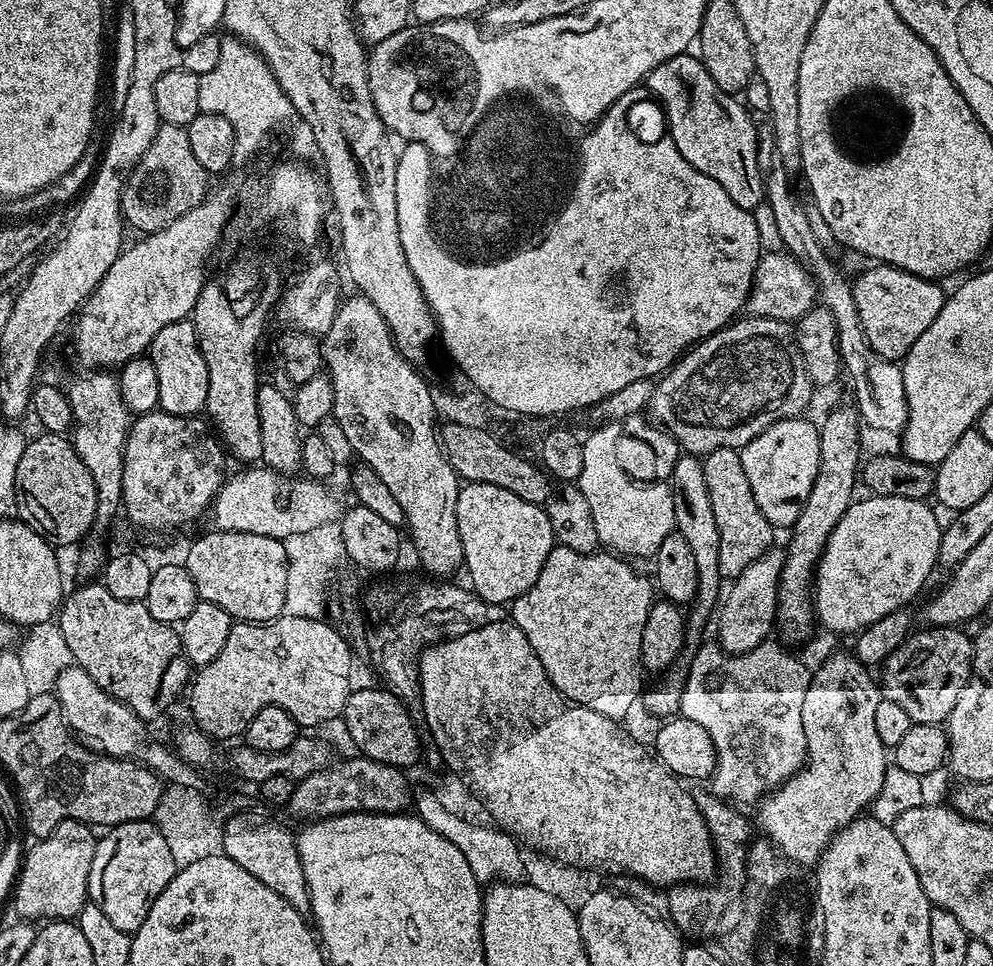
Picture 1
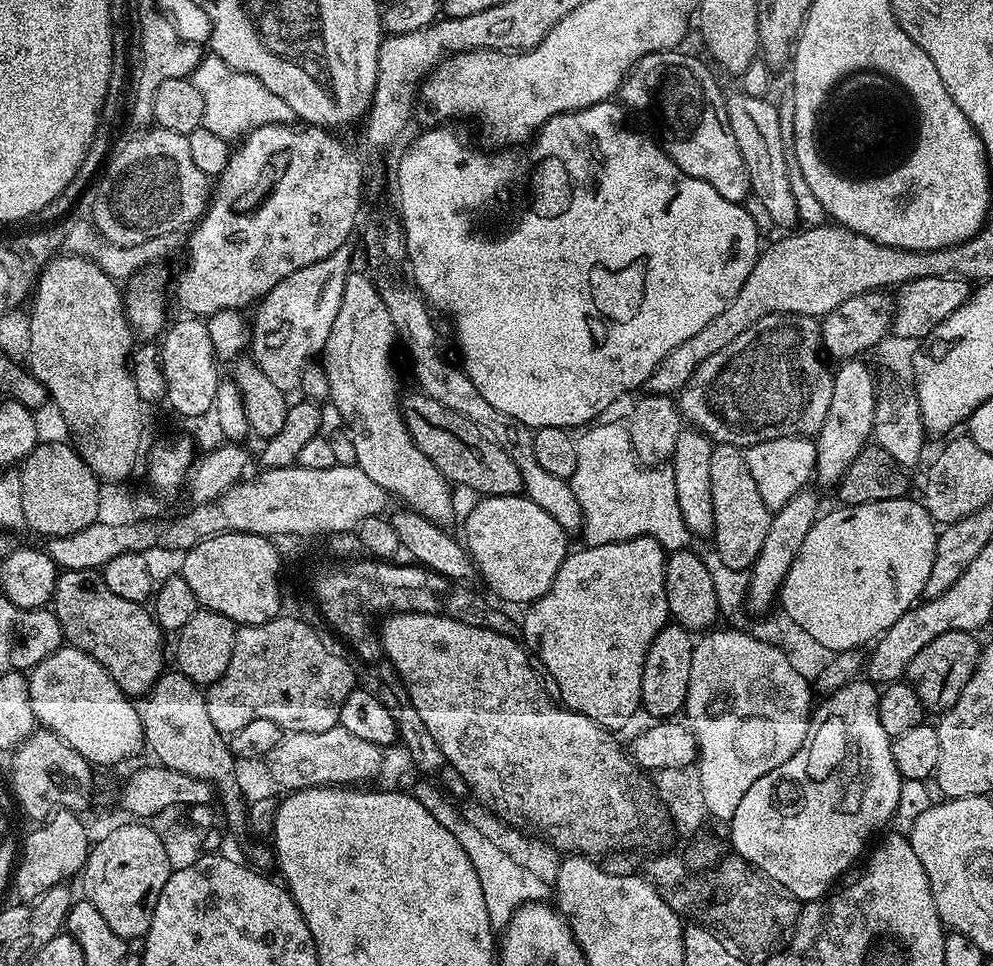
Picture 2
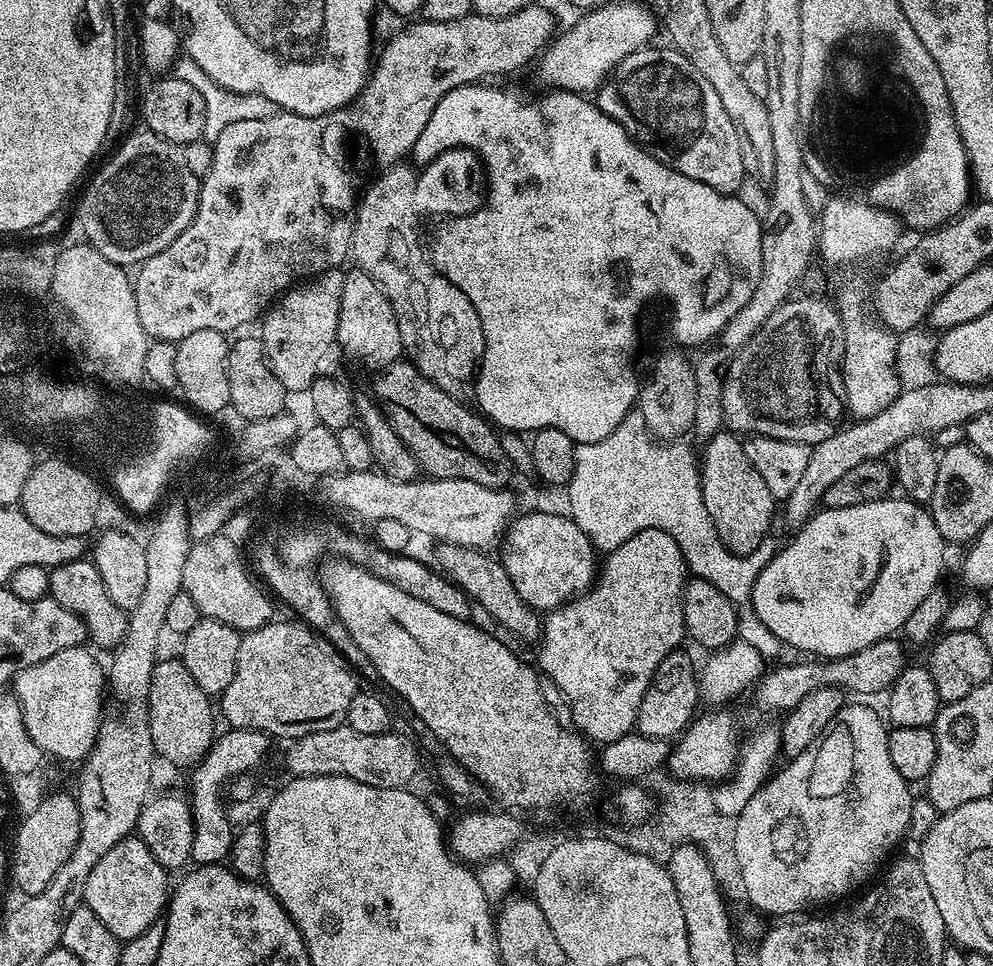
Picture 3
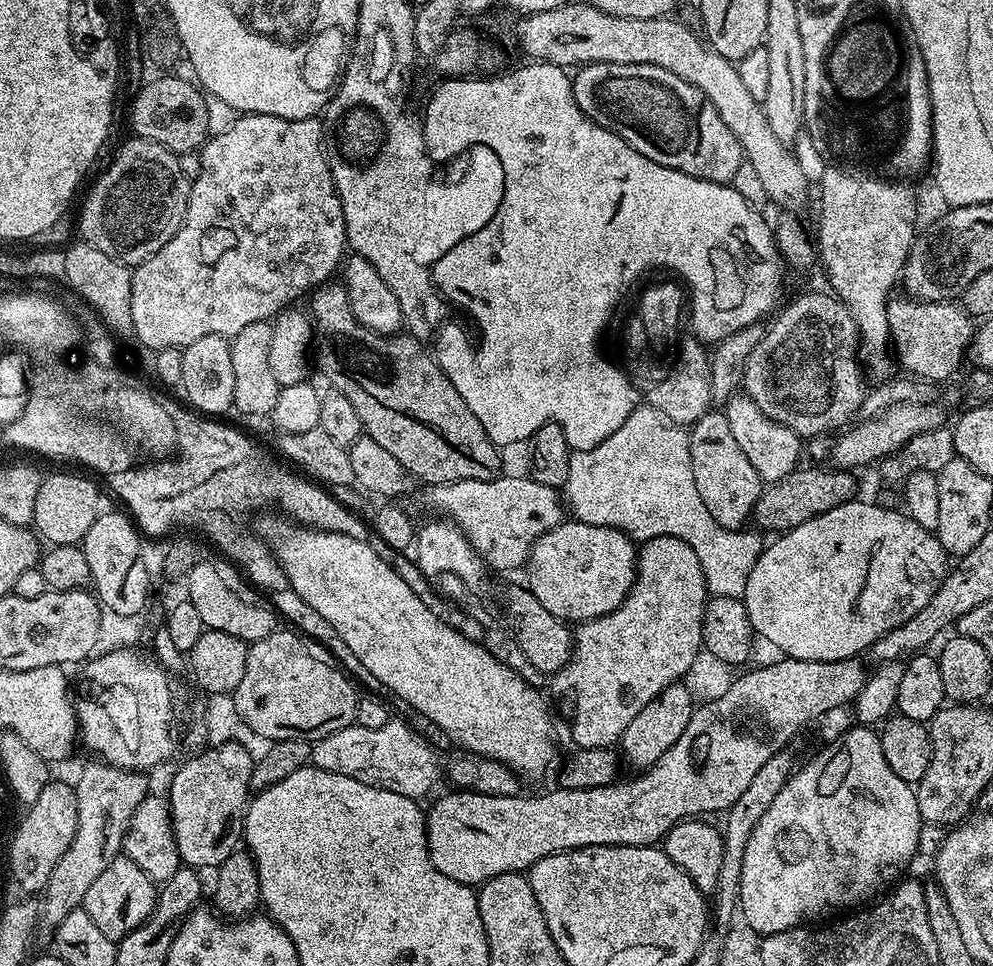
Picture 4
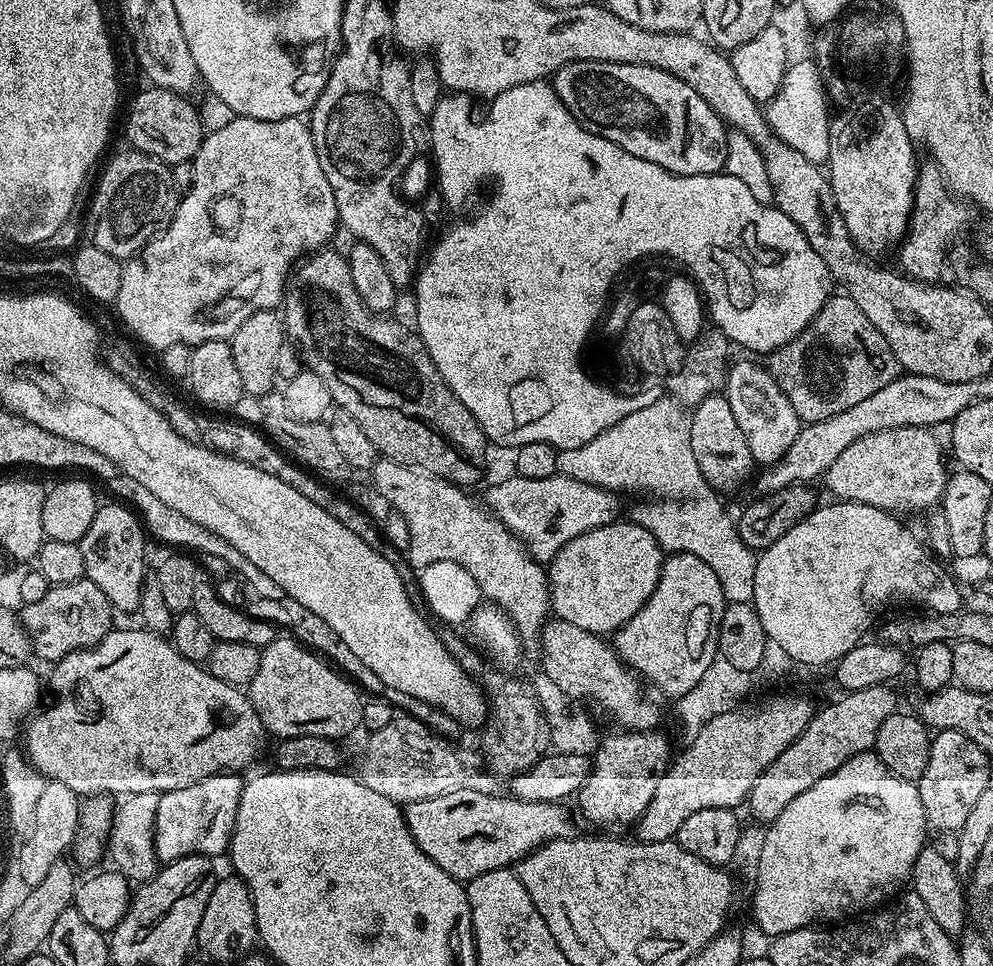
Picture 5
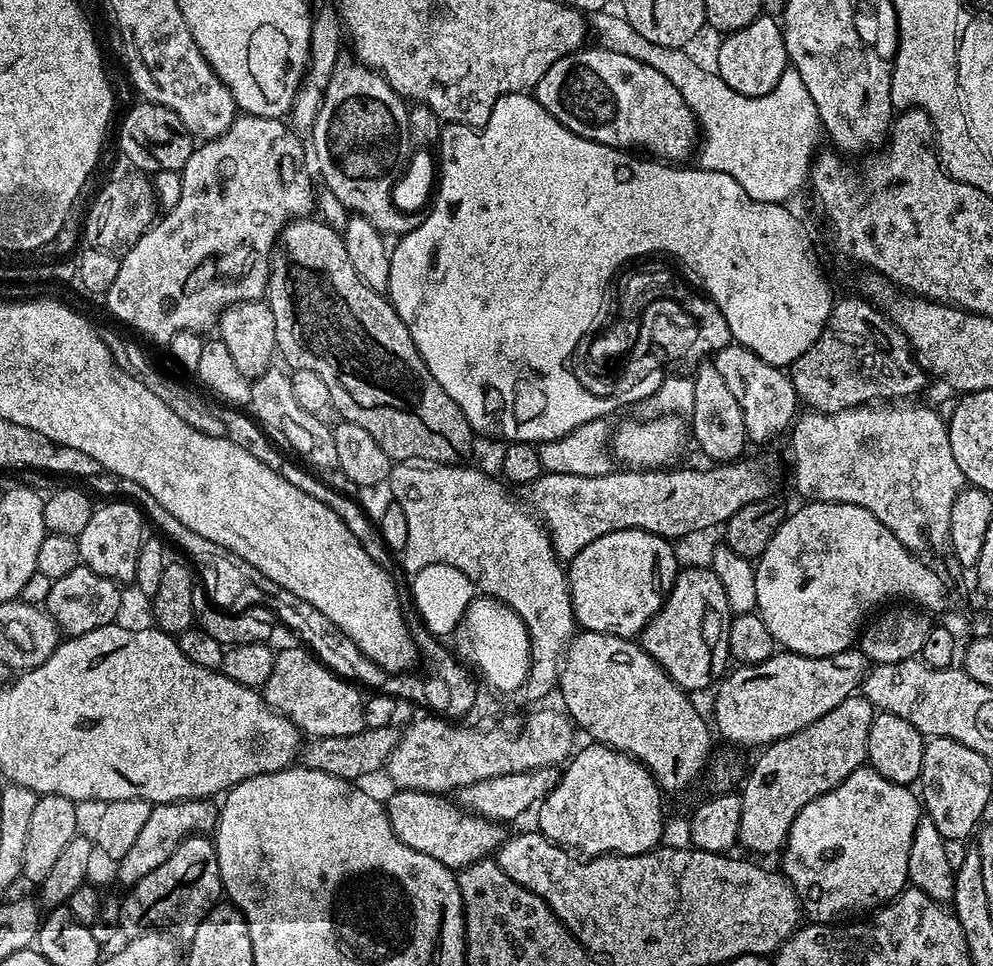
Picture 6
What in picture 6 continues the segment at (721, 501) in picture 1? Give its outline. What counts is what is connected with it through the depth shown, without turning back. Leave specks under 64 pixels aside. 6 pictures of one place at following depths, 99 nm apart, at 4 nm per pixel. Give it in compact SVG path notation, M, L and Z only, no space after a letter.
M708 362L694 372L694 410L690 413L690 436L712 462L735 462L745 455L744 444L749 443L746 422L742 422L742 406L726 386L715 363Z

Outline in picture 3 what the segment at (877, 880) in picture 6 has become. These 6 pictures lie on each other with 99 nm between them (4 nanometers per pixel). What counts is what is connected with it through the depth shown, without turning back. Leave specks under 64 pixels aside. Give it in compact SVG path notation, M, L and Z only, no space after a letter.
M848 702L838 710L838 714L824 729L823 736L816 741L814 747L807 753L806 761L808 760L808 764L803 764L805 761L800 758L789 759L787 761L788 768L782 769L780 773L777 771L775 774L769 775L762 787L754 794L754 798L750 798L750 802L746 802L746 806L742 806L742 814L734 817L732 837L734 838L734 854L738 854L738 866L742 866L743 895L745 897L748 896L749 902L758 911L765 912L768 916L776 916L772 918L788 918L791 917L788 916L791 912L804 914L807 913L804 912L807 908L812 908L815 904L824 904L827 900L836 900L839 896L844 896L847 892L854 891L855 888L861 887L860 889L863 889L881 871L885 861L893 855L893 853L891 854L892 847L900 839L902 841L905 839L914 799L913 793L908 793L908 788L910 788L909 781L904 780L902 774L898 774L898 769L895 768L894 762L890 762L889 729L886 727L881 713L879 716L874 709L867 708L864 705L867 703L856 703L860 704Z

